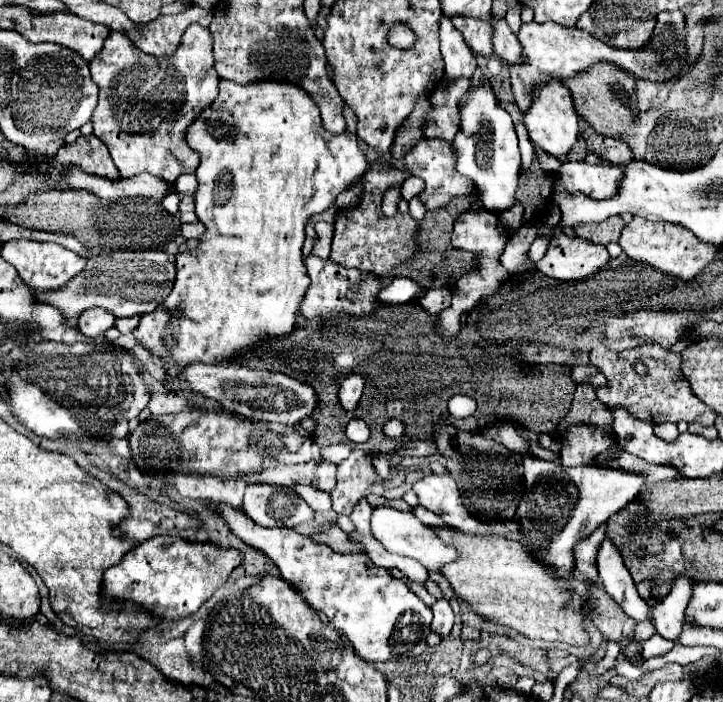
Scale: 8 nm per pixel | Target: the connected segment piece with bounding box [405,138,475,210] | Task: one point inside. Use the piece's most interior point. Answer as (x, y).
(433, 160)

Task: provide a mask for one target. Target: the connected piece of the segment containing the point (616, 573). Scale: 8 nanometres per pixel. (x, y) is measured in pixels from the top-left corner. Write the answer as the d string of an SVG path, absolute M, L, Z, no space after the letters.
M603 540L597 548L597 568L601 582L607 590L607 594L635 620L635 622L645 622L647 618L647 604L639 596L635 582L625 570L625 560L617 546L611 540Z

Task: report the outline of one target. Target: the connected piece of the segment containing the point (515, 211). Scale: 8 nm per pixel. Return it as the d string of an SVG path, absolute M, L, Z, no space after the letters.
M516 203L513 208L500 215L500 221L504 226L516 231L522 224L523 213L522 204Z

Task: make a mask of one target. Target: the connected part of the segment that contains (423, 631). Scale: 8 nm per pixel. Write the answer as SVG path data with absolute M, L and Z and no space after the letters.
M217 504L215 508L221 510L221 516L233 534L247 546L265 552L279 566L281 576L287 582L293 582L303 592L305 600L349 638L355 652L365 662L399 662L401 656L417 658L427 652L429 624L433 618L431 608L403 582L393 580L385 568L375 566L367 554L337 554L329 546L297 534L293 528L263 528L237 508L227 504Z

